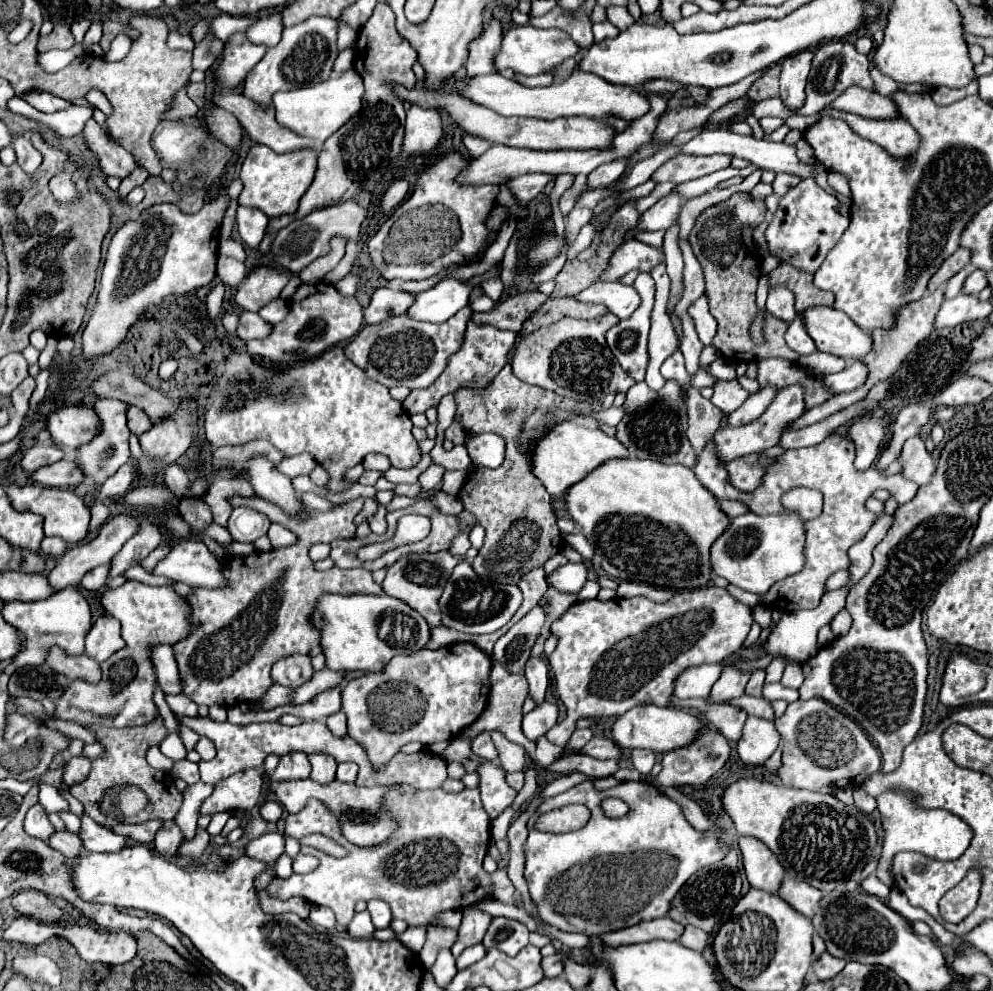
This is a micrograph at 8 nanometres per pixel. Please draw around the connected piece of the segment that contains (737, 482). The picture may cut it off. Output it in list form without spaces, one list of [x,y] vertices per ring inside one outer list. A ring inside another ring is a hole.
[[[760,453],[732,459],[728,463],[730,481],[734,483],[734,487],[738,487],[742,491],[754,491],[756,487],[760,487],[766,469],[770,465],[774,465],[774,461],[776,461],[774,457],[764,457]]]

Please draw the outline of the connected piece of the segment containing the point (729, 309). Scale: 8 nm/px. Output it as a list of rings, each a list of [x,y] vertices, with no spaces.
[[[738,193],[724,203],[718,203],[698,215],[694,229],[690,231],[690,245],[694,255],[698,257],[704,275],[706,275],[706,295],[710,299],[710,313],[718,321],[718,333],[712,339],[712,345],[718,353],[732,363],[750,363],[768,357],[782,357],[790,361],[798,361],[798,353],[794,353],[786,341],[784,333],[788,323],[778,321],[770,313],[766,313],[764,323],[764,345],[754,345],[750,339],[750,323],[756,317],[756,287],[758,279],[752,275],[752,269],[760,265],[760,255],[752,243],[752,229],[764,219],[764,203],[754,201],[748,193]]]

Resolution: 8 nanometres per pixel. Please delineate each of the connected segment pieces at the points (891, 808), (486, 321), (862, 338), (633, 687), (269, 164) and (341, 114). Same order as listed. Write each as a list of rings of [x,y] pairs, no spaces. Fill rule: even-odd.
[[[886,791],[878,799],[878,811],[882,817],[882,829],[884,829],[884,845],[882,855],[876,869],[876,877],[886,883],[888,887],[894,884],[894,873],[892,873],[892,859],[900,851],[920,851],[928,857],[934,857],[938,861],[952,861],[958,859],[966,845],[970,845],[972,831],[968,825],[962,823],[956,815],[950,811],[920,811],[906,795],[898,791]]]
[[[526,291],[520,295],[512,295],[506,301],[498,303],[488,313],[474,313],[472,321],[478,325],[492,325],[496,329],[508,329],[508,331],[520,331],[522,323],[546,301],[548,297],[538,291]]]
[[[812,307],[804,313],[804,319],[818,351],[856,361],[872,349],[870,333],[864,333],[844,311],[832,307]]]
[[[720,587],[680,591],[666,603],[654,603],[646,597],[618,597],[612,601],[590,599],[574,603],[552,623],[552,633],[558,635],[560,641],[556,651],[548,657],[548,663],[556,677],[556,693],[566,705],[566,719],[546,733],[548,741],[566,747],[576,729],[576,721],[582,717],[618,717],[636,705],[668,705],[670,695],[674,693],[674,681],[686,667],[724,661],[742,647],[752,623],[752,609],[738,603]]]
[[[254,145],[240,169],[240,181],[243,189],[238,203],[246,207],[256,207],[262,213],[266,213],[268,219],[276,219],[282,215],[294,215],[298,211],[300,197],[310,187],[314,173],[316,173],[316,159],[318,151],[292,151],[292,153],[276,153],[270,151],[270,147]]]
[[[346,71],[314,87],[304,87],[304,89],[294,89],[294,91],[274,95],[276,121],[282,127],[288,127],[290,131],[302,137],[310,137],[324,143],[334,131],[338,131],[352,115],[360,111],[362,95],[364,95],[364,87],[360,75],[356,71]]]

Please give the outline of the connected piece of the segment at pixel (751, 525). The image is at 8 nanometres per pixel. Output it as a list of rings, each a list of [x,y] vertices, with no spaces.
[[[790,509],[764,517],[748,511],[746,515],[732,519],[732,527],[710,549],[714,573],[740,589],[764,595],[776,581],[782,581],[804,567],[804,523],[806,521],[800,517],[800,513]]]

